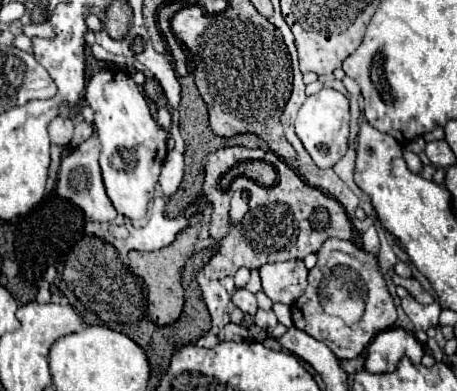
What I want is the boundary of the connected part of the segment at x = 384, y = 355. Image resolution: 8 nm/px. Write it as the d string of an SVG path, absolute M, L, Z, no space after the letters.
M388 328L378 332L366 352L364 370L370 374L394 372L400 358L410 358L412 364L420 364L424 350L414 334L402 328Z

